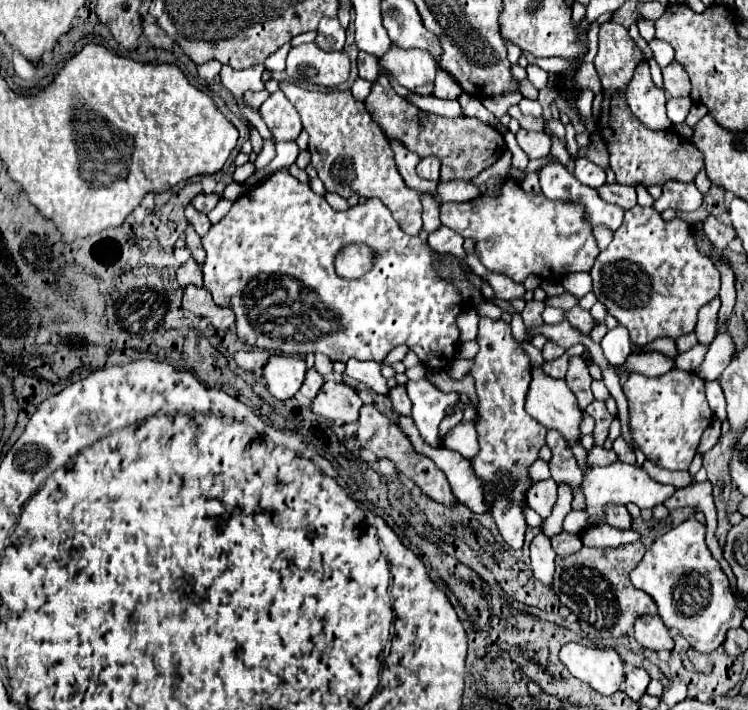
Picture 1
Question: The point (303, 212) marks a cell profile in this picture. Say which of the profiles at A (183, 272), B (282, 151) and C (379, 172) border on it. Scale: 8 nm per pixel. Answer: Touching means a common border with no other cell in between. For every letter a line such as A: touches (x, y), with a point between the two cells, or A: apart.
A: touches (202, 275)
B: touches (268, 175)
C: touches (393, 216)

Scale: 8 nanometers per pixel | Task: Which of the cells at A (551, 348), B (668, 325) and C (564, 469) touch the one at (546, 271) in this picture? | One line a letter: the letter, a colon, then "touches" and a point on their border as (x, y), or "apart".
A: apart
B: touches (594, 261)
C: apart

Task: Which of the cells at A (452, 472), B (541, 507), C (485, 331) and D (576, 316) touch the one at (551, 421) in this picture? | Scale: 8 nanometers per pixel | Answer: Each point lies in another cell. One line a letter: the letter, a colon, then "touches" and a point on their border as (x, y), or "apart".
A: apart
B: apart
C: touches (525, 402)
D: apart

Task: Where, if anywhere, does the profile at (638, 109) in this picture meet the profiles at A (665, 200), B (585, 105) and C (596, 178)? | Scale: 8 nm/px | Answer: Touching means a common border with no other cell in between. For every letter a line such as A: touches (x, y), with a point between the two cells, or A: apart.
A: apart
B: apart
C: apart

